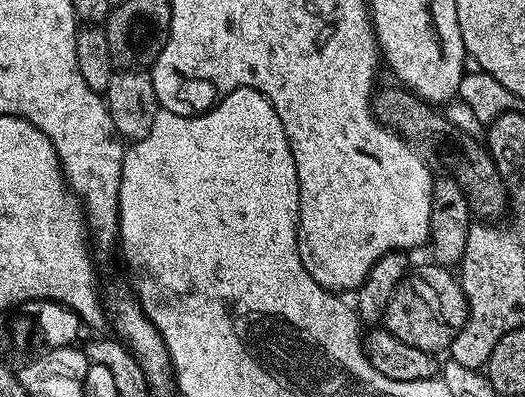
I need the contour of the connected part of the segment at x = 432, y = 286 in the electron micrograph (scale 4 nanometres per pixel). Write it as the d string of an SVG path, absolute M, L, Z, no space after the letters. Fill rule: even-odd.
M428 263L416 269L414 266L401 283L397 283L397 291L393 291L393 299L389 299L381 325L397 335L401 343L439 355L442 349L443 352L450 350L453 339L457 339L466 322L467 296L458 276L450 268Z

